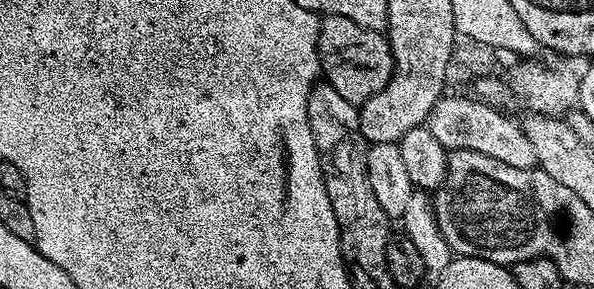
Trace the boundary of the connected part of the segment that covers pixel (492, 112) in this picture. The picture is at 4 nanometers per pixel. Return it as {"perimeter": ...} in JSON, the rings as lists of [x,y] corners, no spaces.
{"perimeter":[[[444,95],[433,107],[433,111],[425,122],[427,130],[437,138],[437,143],[448,151],[464,149],[465,151],[481,151],[481,155],[489,155],[489,159],[501,159],[501,163],[509,163],[509,167],[536,168],[539,164],[537,151],[533,151],[533,143],[529,143],[529,135],[525,135],[522,124],[518,120],[503,114],[502,108],[486,105],[484,101],[468,97],[450,97]]]}

